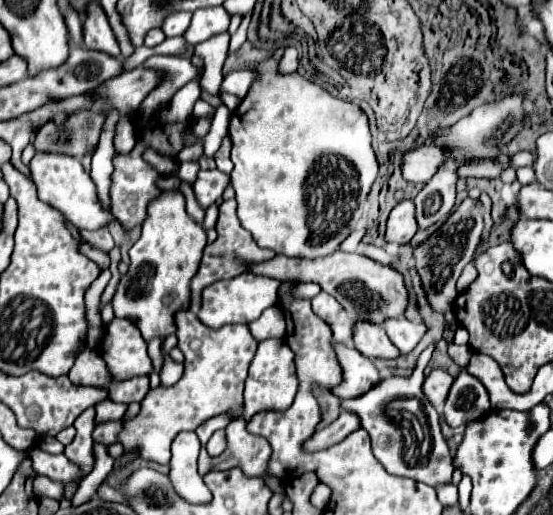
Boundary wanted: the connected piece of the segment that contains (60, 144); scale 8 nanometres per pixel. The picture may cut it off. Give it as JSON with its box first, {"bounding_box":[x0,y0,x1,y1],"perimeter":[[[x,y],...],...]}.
{"bounding_box":[32,111,104,157],"perimeter":[[[82,111],[78,115],[68,117],[64,121],[64,131],[56,129],[52,121],[44,123],[40,127],[40,133],[32,139],[36,151],[50,151],[50,153],[68,153],[72,157],[82,157],[88,153],[88,149],[96,149],[100,129],[102,129],[104,117],[96,115],[92,111]]]}

